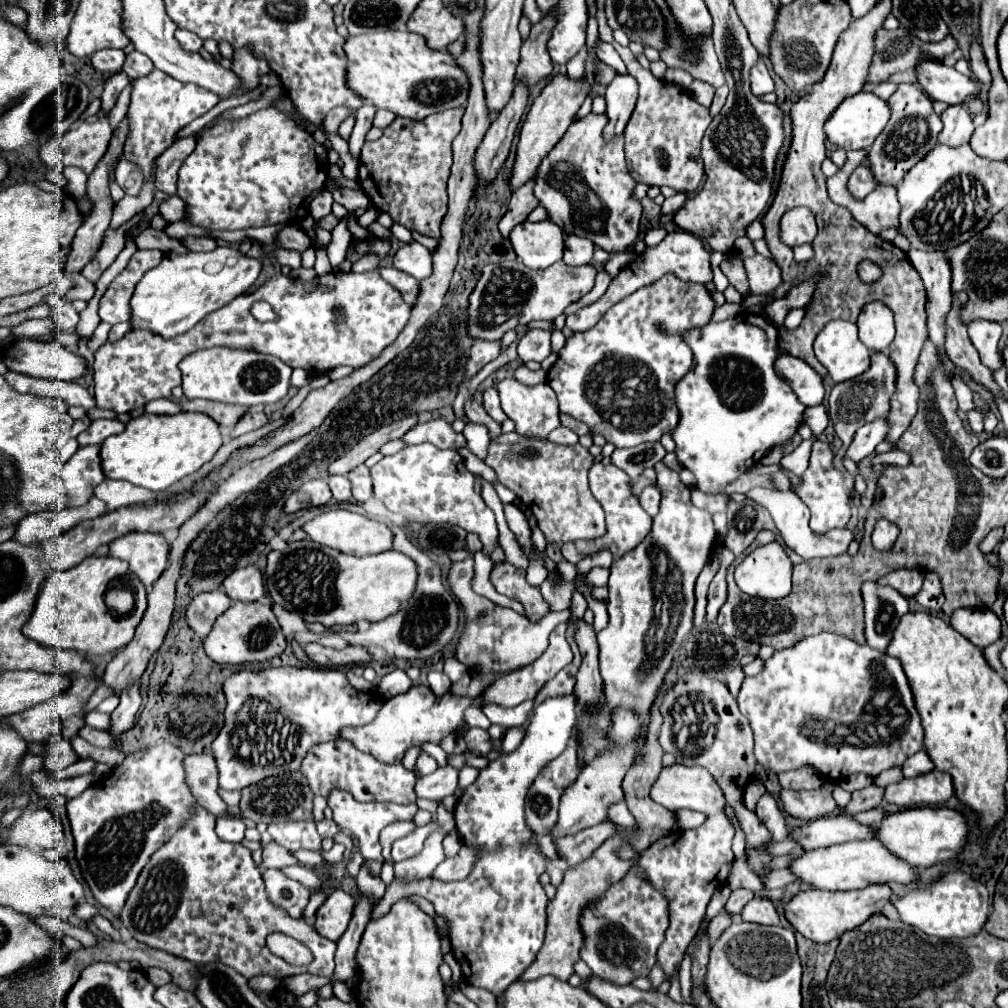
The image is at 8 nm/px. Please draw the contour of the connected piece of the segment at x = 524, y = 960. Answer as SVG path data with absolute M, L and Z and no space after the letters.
M574 696L544 700L534 710L534 718L528 726L528 734L522 740L520 748L516 748L510 754L502 754L502 756L490 760L478 772L478 778L474 780L474 784L470 784L466 788L464 796L456 802L456 808L454 808L456 830L460 832L460 836L470 836L472 844L476 848L480 848L480 860L476 862L472 874L466 880L444 884L442 880L432 880L432 876L428 876L424 880L394 878L392 884L386 886L384 898L378 902L378 906L372 912L372 918L384 916L396 900L400 900L402 896L408 896L408 894L418 894L418 896L430 900L436 908L436 914L450 920L452 954L454 954L456 962L460 964L464 978L472 986L490 990L494 996L502 994L508 988L508 984L516 982L524 974L524 968L528 968L528 964L532 964L532 960L536 960L536 954L544 942L548 898L546 898L538 878L544 872L546 858L540 852L538 844L532 840L534 834L528 832L528 828L524 824L524 796L528 792L530 782L536 778L536 774L542 770L542 766L546 766L552 758L556 758L560 752L564 752L564 748L570 744L574 724L576 724L576 698Z

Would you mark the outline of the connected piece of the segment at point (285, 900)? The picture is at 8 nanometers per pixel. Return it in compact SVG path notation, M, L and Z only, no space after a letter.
M274 868L264 870L262 878L266 882L266 890L268 890L270 900L274 904L282 906L292 918L302 918L302 910L310 902L310 896L324 890L324 884L318 890L312 890L312 888L308 890L304 884L292 882L280 870L274 870Z

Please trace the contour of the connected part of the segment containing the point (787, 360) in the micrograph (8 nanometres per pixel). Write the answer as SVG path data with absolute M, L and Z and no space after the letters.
M780 354L774 362L776 374L788 382L804 406L818 406L824 400L822 378L804 360L792 354Z

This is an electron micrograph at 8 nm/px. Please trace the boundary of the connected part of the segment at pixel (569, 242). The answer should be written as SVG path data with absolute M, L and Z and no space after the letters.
M566 236L564 238L564 256L562 260L570 266L582 266L592 262L592 240L584 240L580 236Z

